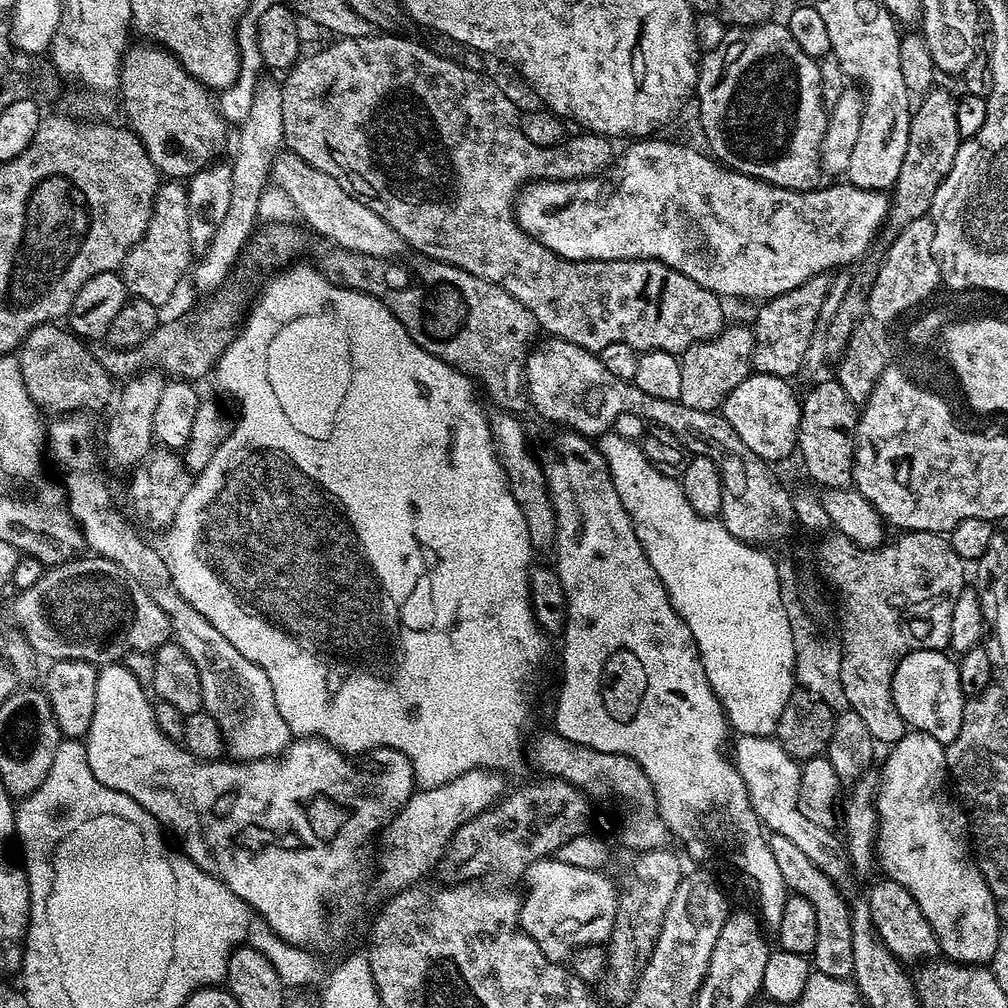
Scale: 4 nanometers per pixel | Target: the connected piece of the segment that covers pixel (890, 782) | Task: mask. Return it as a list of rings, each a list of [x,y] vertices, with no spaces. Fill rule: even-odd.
[[[909,730],[899,742],[891,745],[889,752],[892,753],[885,758],[884,769],[878,772],[875,850],[878,864],[884,867],[887,879],[898,882],[911,894],[914,902],[918,902],[926,922],[930,922],[936,931],[939,951],[949,961],[973,966],[987,965],[998,950],[1002,925],[996,915],[996,899],[990,894],[986,878],[976,865],[968,821],[963,811],[953,801],[952,805],[944,793],[944,787],[950,784],[945,745],[930,738],[930,734]]]

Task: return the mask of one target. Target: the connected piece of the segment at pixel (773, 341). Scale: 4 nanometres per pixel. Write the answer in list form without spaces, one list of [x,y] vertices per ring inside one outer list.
[[[823,275],[807,280],[802,286],[790,290],[781,296],[759,305],[760,313],[754,323],[754,350],[752,351],[752,367],[757,372],[765,372],[771,376],[792,378],[792,375],[804,364],[809,349],[814,343],[812,335],[816,332],[820,319],[824,297],[827,294],[829,281]]]

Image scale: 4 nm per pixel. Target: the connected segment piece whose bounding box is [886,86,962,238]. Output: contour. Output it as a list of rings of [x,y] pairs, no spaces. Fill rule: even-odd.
[[[936,86],[931,92],[924,93],[917,103],[920,105],[915,105],[906,138],[906,158],[902,158],[902,170],[898,170],[898,178],[890,189],[886,221],[889,237],[896,237],[902,229],[910,226],[910,222],[931,213],[934,194],[938,194],[938,186],[942,186],[946,174],[950,174],[950,166],[954,166],[954,158],[962,143],[958,134],[956,101],[955,95],[951,96]]]

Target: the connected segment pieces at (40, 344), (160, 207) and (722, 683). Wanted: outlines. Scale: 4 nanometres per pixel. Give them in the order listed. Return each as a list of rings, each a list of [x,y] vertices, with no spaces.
[[[56,322],[39,324],[30,330],[18,349],[22,382],[28,397],[37,409],[45,413],[92,414],[88,412],[100,412],[104,407],[107,409],[114,400],[113,377],[99,364],[85,341],[67,327],[60,326]]]
[[[180,182],[161,183],[152,203],[152,217],[146,226],[146,234],[126,254],[122,265],[124,284],[130,290],[145,288],[147,295],[156,298],[159,284],[164,284],[168,292],[176,288],[180,279],[185,279],[194,253],[190,242],[190,210],[188,209],[188,189]]]
[[[609,430],[599,437],[598,447],[601,454],[604,455],[604,461],[608,463],[612,481],[618,490],[618,498],[622,498],[622,506],[626,506],[626,514],[632,520],[636,537],[638,542],[642,542],[650,566],[654,566],[662,586],[668,592],[670,602],[676,607],[677,614],[684,619],[686,626],[690,626],[690,634],[694,634],[694,642],[700,651],[700,657],[706,670],[706,678],[710,682],[714,694],[720,699],[720,705],[724,708],[724,715],[728,717],[731,731],[742,736],[772,736],[776,731],[778,718],[782,714],[782,706],[786,706],[786,702],[794,690],[794,685],[797,683],[795,646],[790,634],[790,623],[787,622],[786,610],[783,608],[782,597],[779,593],[779,580],[776,573],[777,561],[772,561],[759,547],[745,544],[742,540],[735,540],[730,534],[730,530],[726,530],[726,526],[719,519],[699,516],[694,510],[694,506],[690,506],[690,502],[686,500],[686,494],[682,490],[679,479],[659,472],[644,456],[644,449],[637,441],[627,440]]]

